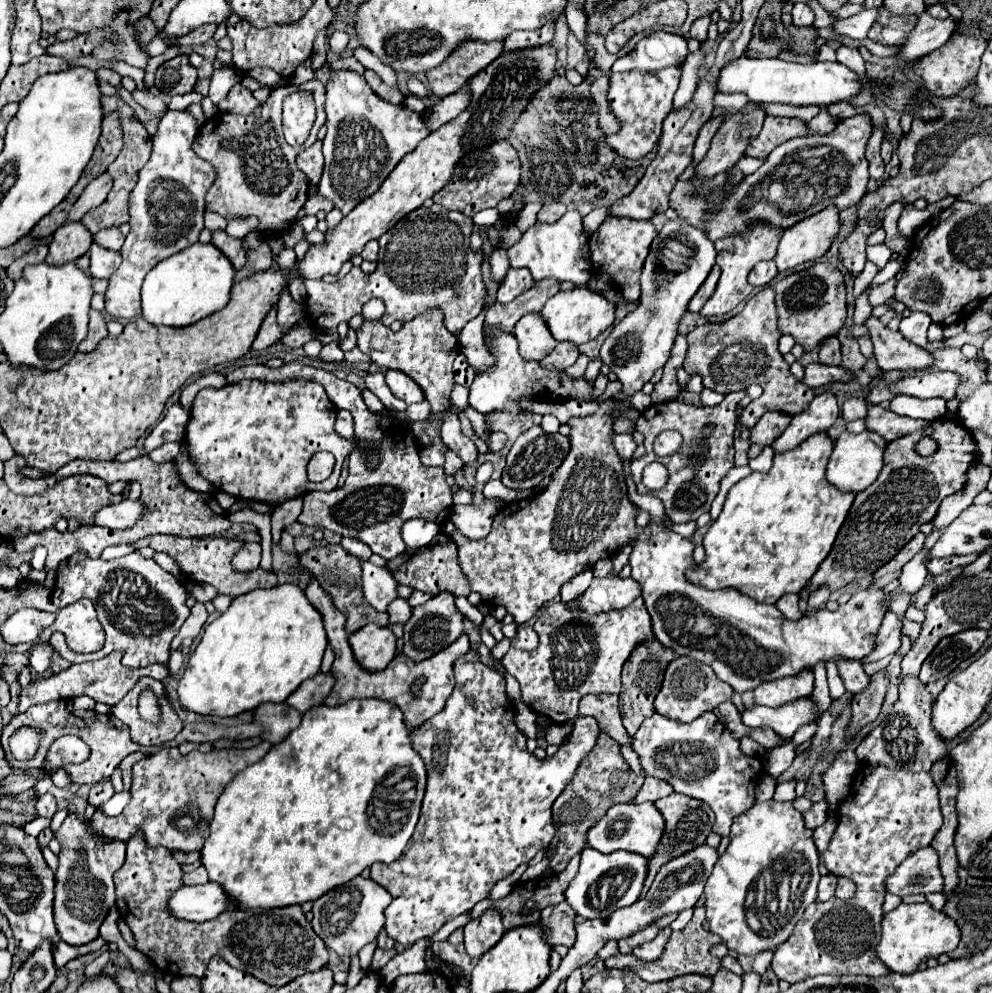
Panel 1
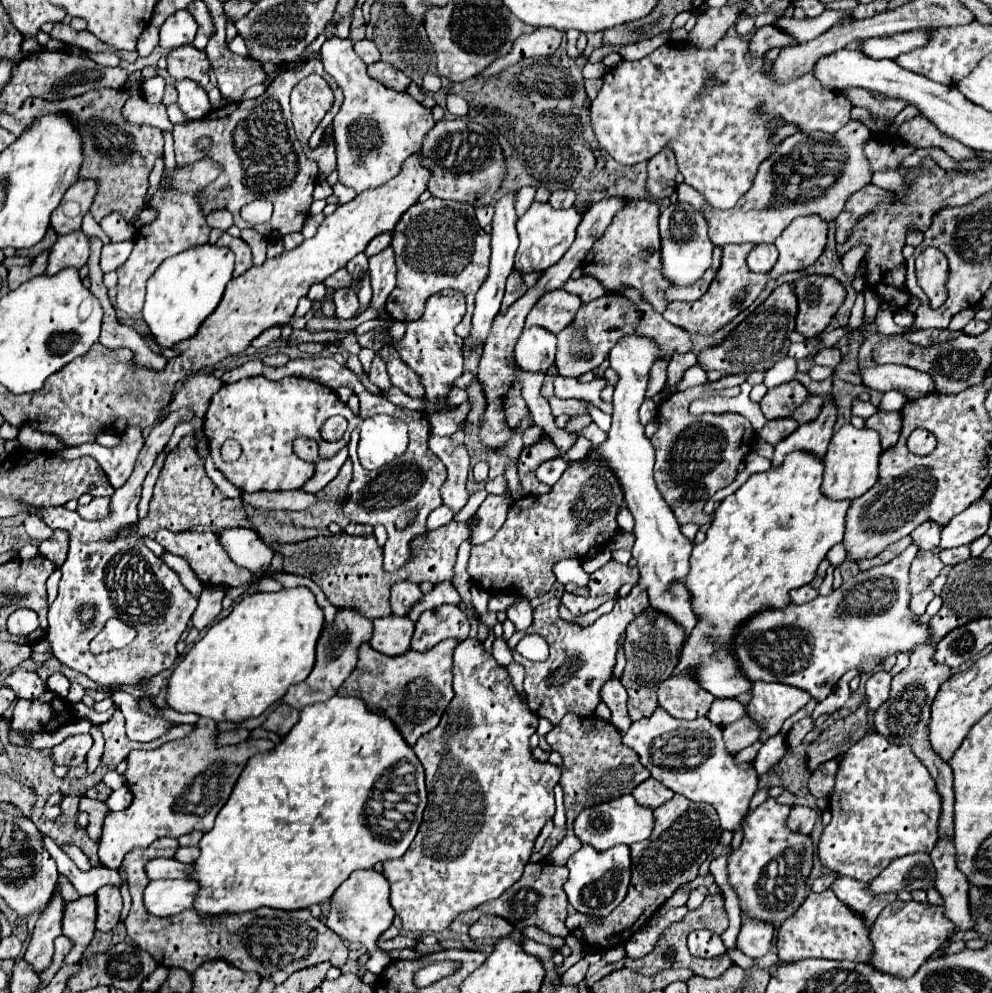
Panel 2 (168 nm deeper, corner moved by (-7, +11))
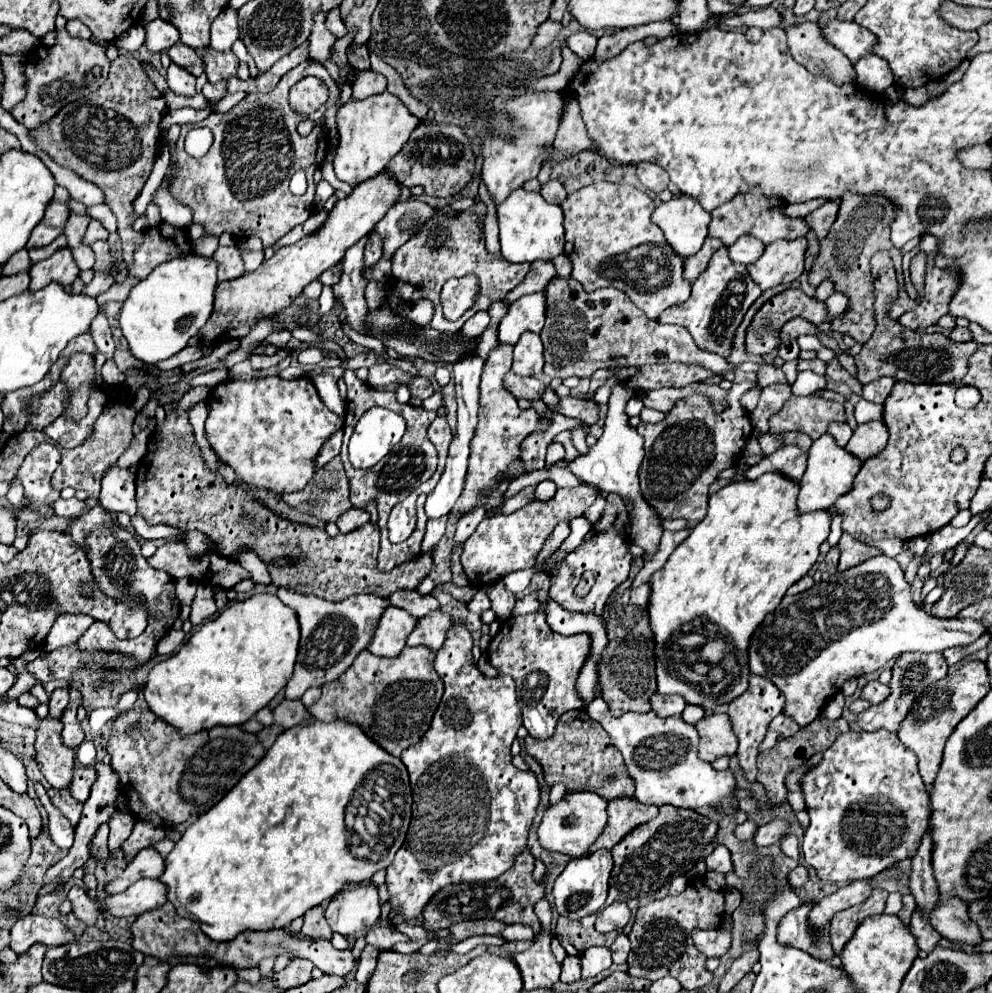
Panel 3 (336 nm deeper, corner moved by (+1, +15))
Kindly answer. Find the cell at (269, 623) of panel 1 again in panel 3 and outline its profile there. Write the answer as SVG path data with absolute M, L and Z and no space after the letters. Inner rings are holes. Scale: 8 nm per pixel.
M255 594L245 602L235 602L225 608L219 618L205 622L193 636L189 636L189 640L181 646L177 654L157 662L149 672L143 696L151 712L163 722L171 724L181 736L191 736L215 726L245 724L261 708L265 708L289 682L297 660L297 646L299 622L295 612L277 596Z

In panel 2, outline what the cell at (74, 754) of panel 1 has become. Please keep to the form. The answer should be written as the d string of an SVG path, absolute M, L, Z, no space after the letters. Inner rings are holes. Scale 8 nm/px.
M77 734L77 736L69 736L65 738L61 744L57 744L51 750L51 762L53 764L65 764L65 766L79 766L85 762L85 756L89 752L89 748L93 746L93 738L91 734Z

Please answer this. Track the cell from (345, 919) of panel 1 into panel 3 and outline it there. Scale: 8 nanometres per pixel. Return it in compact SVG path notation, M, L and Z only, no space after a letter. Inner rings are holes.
M357 884L339 892L325 910L325 918L331 930L343 936L369 930L377 924L379 914L381 904L377 888L357 888Z

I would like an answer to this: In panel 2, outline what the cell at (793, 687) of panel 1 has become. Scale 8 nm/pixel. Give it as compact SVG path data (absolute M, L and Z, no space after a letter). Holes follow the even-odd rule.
M755 682L751 696L753 698L747 704L747 712L763 726L763 742L779 732L783 722L811 700L811 696L807 696L801 688L791 688L781 682Z

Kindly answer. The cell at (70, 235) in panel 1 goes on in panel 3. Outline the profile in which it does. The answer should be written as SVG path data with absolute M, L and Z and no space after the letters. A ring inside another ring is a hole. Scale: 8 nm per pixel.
M63 248L63 250L57 250L51 258L33 264L29 270L29 276L31 276L31 284L29 284L31 292L37 292L51 282L57 282L67 288L79 276L79 268L73 262L71 250Z

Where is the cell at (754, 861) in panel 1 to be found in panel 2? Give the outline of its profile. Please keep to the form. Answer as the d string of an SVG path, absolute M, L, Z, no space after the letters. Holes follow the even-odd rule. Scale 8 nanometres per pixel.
M767 798L761 806L749 810L743 820L743 840L727 860L727 880L739 898L739 910L743 916L751 916L753 920L763 920L769 924L785 922L787 918L795 916L797 908L807 898L807 880L813 870L815 846L811 836L803 836L801 832L791 832L787 828L787 816L791 808L793 806L789 804L779 804L777 798Z

